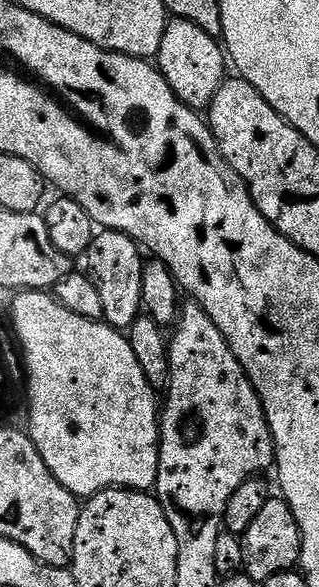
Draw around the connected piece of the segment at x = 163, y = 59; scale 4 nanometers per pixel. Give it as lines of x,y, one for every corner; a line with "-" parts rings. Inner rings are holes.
179,18
166,22
163,45
159,45
155,66
167,81
167,85
171,85
173,96
184,107
198,113
209,108
215,93
219,93
221,84
227,78
225,63
227,67
227,55
222,44
214,36
203,33
199,25

